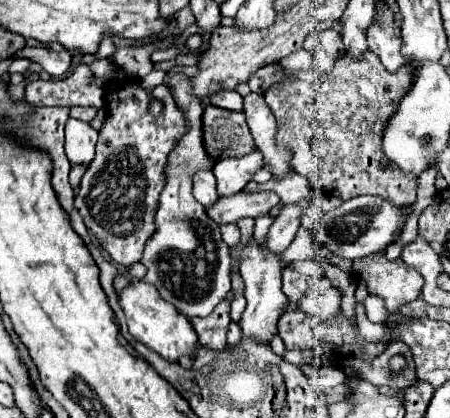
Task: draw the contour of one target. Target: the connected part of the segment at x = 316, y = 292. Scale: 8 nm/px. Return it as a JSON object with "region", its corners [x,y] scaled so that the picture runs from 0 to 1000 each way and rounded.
{"region":[[[713,665],[687,703],[664,713],[664,722],[656,722],[656,727],[638,722],[633,746],[656,737],[713,770],[713,766],[731,766],[736,756],[758,746],[758,718],[762,718],[762,699],[753,689],[744,689],[731,665]]]}

